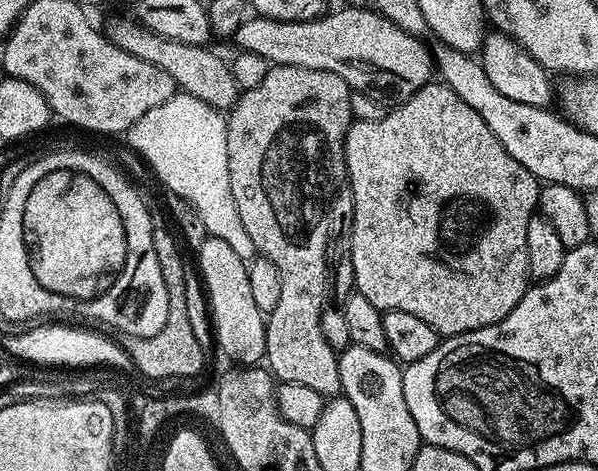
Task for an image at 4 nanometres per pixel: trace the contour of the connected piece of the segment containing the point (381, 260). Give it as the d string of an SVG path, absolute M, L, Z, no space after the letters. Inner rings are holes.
M433 80L422 87L414 96L399 103L381 122L353 121L344 137L344 165L348 170L347 185L352 189L350 205L352 205L352 276L355 293L366 296L370 304L379 310L397 310L410 312L418 316L418 320L426 320L430 328L434 328L441 336L465 334L478 328L486 328L498 324L516 307L518 300L528 291L530 275L528 273L528 253L526 252L526 228L532 215L537 213L540 205L541 183L530 171L522 168L502 144L498 144L498 136L486 128L486 120L458 96L449 86L439 80Z

